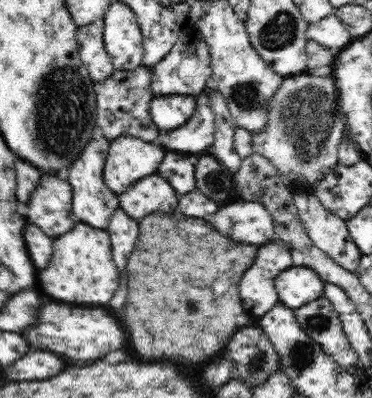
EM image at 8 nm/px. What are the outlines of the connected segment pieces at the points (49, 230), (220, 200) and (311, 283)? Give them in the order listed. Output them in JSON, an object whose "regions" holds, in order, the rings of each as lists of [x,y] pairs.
{"regions":[[[[46,173],[34,187],[28,202],[28,223],[38,226],[44,234],[52,238],[67,234],[78,219],[73,214],[72,185],[68,180],[60,179],[56,173]]],[[[201,154],[194,166],[194,173],[196,173],[197,190],[216,202],[219,208],[239,199],[234,176],[214,157]]],[[[293,266],[273,280],[273,289],[277,291],[282,305],[297,309],[322,296],[324,283],[314,270]]]]}

